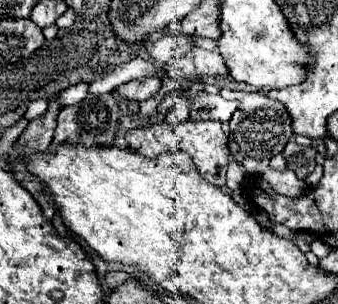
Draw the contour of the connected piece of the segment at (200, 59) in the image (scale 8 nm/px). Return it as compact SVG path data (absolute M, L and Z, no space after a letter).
M193 46L193 64L197 76L221 76L227 74L227 66L219 52L209 52L199 46Z

